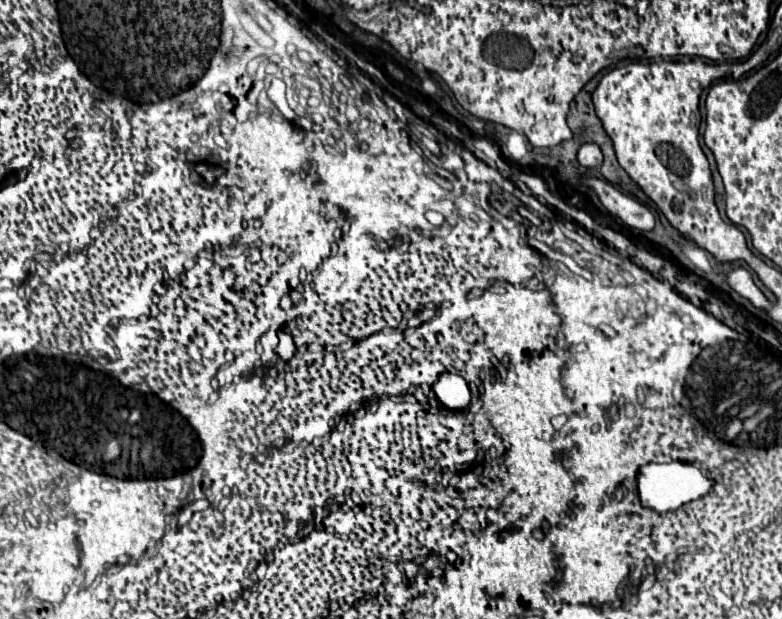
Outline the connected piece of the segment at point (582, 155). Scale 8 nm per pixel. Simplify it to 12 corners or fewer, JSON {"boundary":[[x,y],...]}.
{"boundary":[[582,144],[578,162],[584,168],[596,168],[604,156],[598,144]]}

